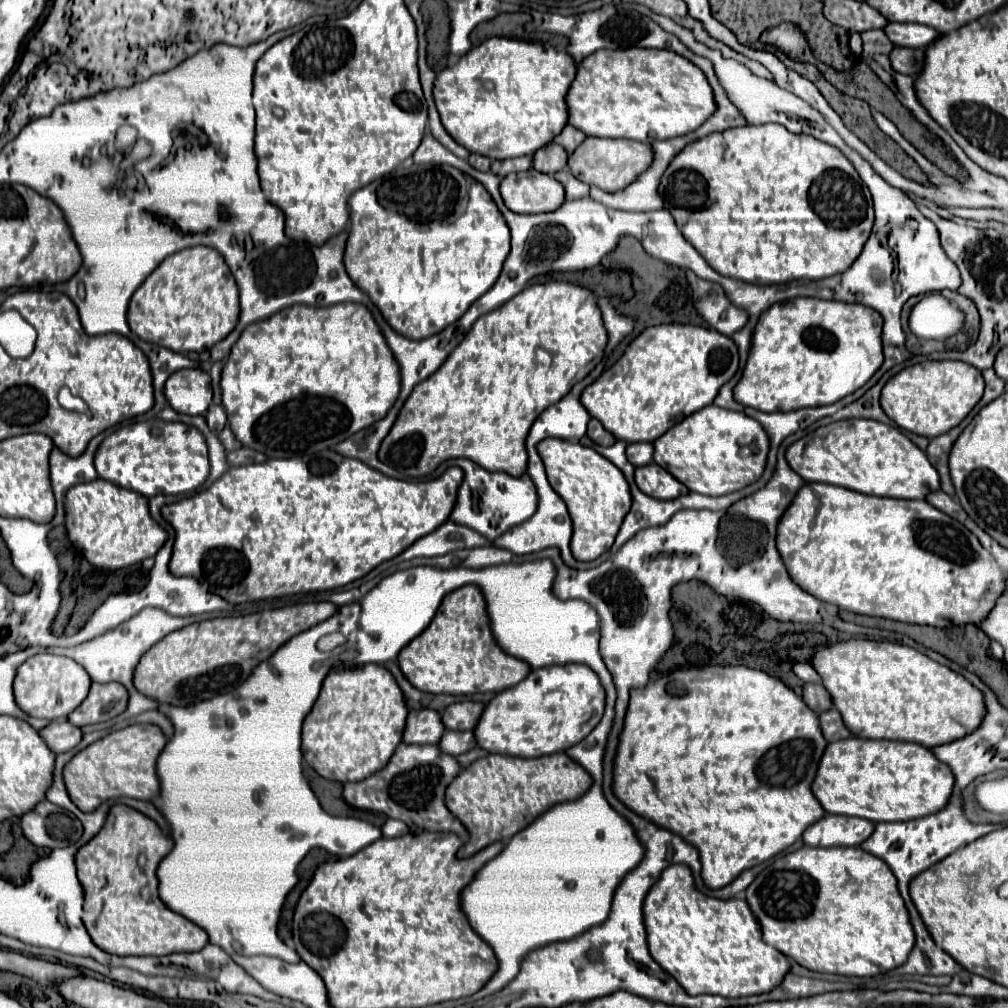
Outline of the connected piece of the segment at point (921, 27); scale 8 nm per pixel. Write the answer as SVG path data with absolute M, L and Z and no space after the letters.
M889 22L883 32L895 46L909 46L909 48L925 48L935 40L939 34L937 30L925 24L905 24L905 22Z

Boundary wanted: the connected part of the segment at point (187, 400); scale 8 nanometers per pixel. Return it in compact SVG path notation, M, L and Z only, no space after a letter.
M197 368L177 370L165 382L165 398L169 406L187 416L205 414L211 404L211 388L209 388L209 374Z

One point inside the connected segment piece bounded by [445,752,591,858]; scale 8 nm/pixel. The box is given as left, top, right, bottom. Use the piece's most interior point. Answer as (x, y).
(494, 797)

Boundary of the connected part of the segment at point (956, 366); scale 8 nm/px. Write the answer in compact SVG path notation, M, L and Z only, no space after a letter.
M925 360L903 368L887 380L881 390L881 408L899 428L933 438L957 426L981 396L983 376L975 366L959 360Z

